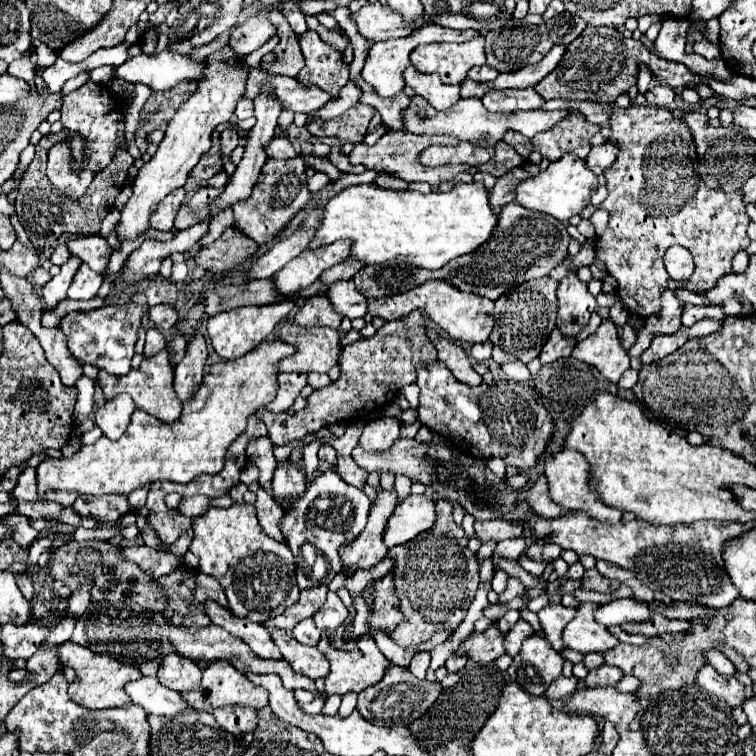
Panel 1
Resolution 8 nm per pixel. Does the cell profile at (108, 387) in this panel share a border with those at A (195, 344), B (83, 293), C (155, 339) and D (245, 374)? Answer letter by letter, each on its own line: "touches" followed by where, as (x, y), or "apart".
A: touches (173, 386)
B: apart
C: touches (154, 355)
D: touches (160, 419)

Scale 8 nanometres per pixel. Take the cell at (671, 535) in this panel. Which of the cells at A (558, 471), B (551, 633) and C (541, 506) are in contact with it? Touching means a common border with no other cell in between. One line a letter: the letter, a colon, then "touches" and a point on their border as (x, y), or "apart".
A: touches (594, 517)
B: apart
C: touches (550, 517)

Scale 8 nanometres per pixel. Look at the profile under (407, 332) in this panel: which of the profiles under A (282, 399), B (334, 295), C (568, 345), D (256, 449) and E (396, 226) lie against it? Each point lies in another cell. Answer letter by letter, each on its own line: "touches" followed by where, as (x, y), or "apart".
A: touches (276, 412)
B: apart
C: apart
D: touches (269, 439)
E: apart

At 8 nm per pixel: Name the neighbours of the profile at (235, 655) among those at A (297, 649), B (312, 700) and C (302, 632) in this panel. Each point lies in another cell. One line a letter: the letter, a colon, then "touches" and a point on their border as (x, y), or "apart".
A: touches (296, 671)
B: touches (308, 690)
C: apart

